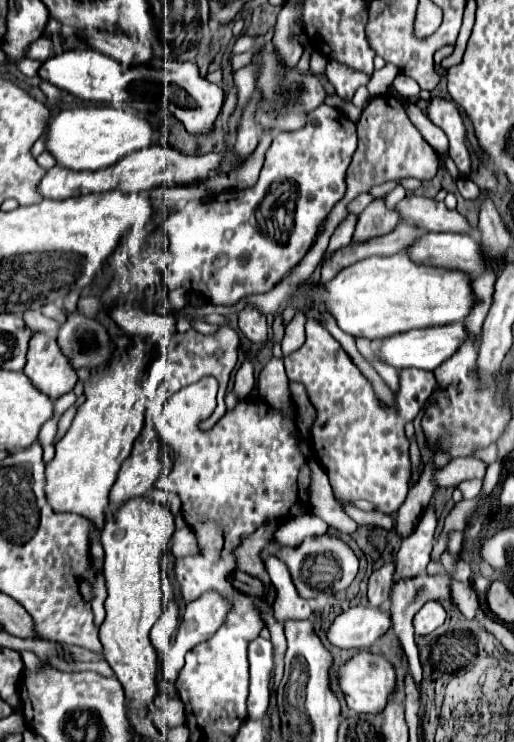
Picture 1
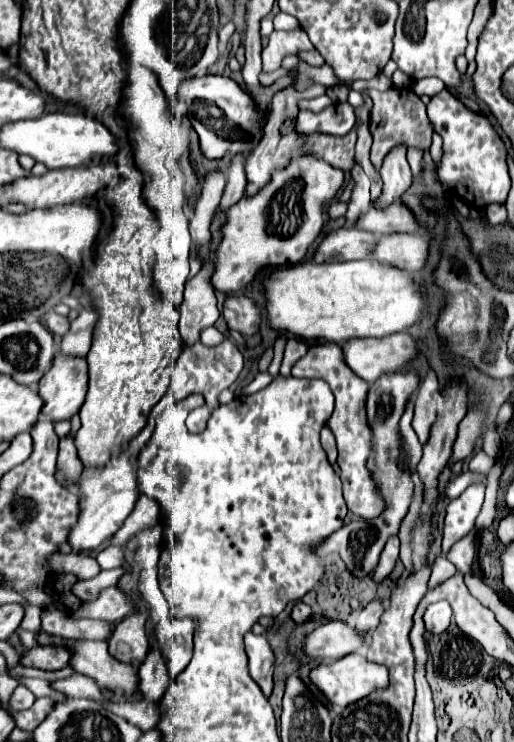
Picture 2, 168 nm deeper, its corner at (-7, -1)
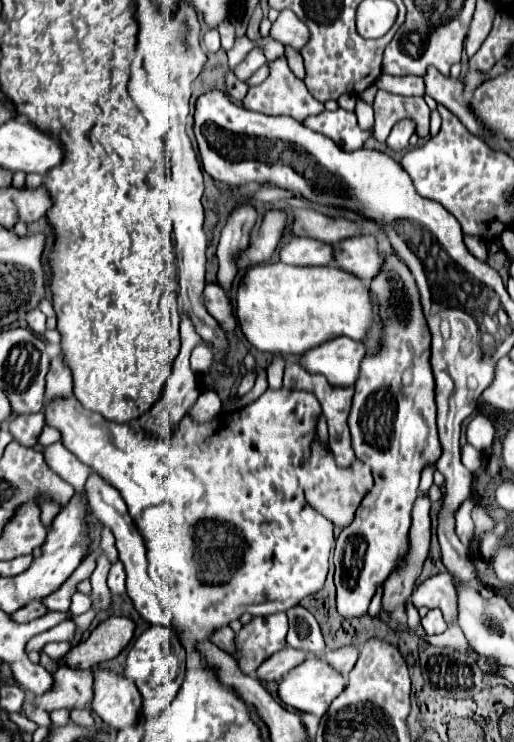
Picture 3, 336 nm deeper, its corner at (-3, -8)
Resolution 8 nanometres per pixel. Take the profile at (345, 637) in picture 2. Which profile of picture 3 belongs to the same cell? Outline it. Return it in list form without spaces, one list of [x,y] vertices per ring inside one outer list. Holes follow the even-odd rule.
[[[286,646],[284,650],[280,650],[274,656],[270,656],[256,670],[256,678],[260,678],[260,680],[276,680],[278,682],[284,674],[288,674],[292,668],[296,668],[304,660],[306,660],[306,652],[304,650],[296,650],[296,648]]]

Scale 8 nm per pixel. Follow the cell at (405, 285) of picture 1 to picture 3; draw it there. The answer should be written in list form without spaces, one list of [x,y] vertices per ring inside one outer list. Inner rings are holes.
[[[268,262],[252,266],[238,288],[236,316],[248,342],[260,352],[304,354],[336,336],[364,340],[372,326],[370,288],[354,274],[336,266],[290,266]]]

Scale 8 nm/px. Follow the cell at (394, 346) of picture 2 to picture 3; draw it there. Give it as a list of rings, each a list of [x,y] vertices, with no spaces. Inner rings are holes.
[[[340,336],[306,352],[302,356],[302,366],[312,374],[324,374],[332,386],[354,386],[366,354],[366,344]]]

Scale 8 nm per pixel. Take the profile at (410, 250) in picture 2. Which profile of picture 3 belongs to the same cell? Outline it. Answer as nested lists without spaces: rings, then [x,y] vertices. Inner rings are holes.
[[[354,236],[336,244],[336,264],[360,280],[370,282],[382,272],[384,256],[374,236]]]

